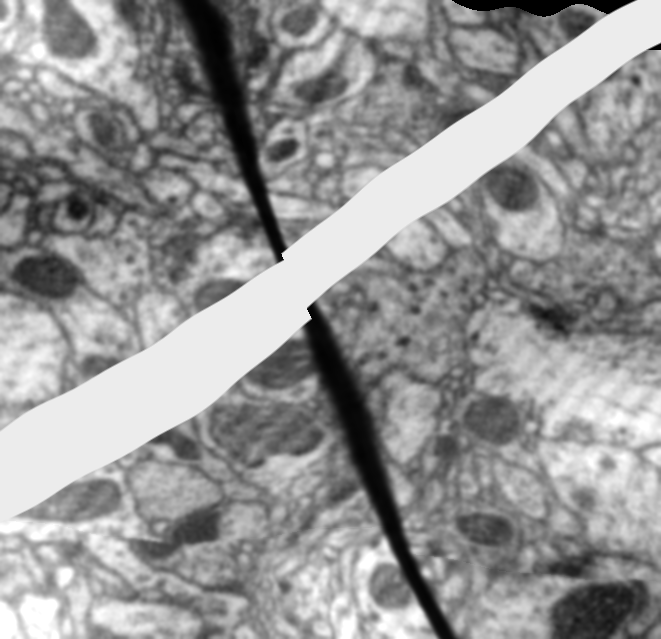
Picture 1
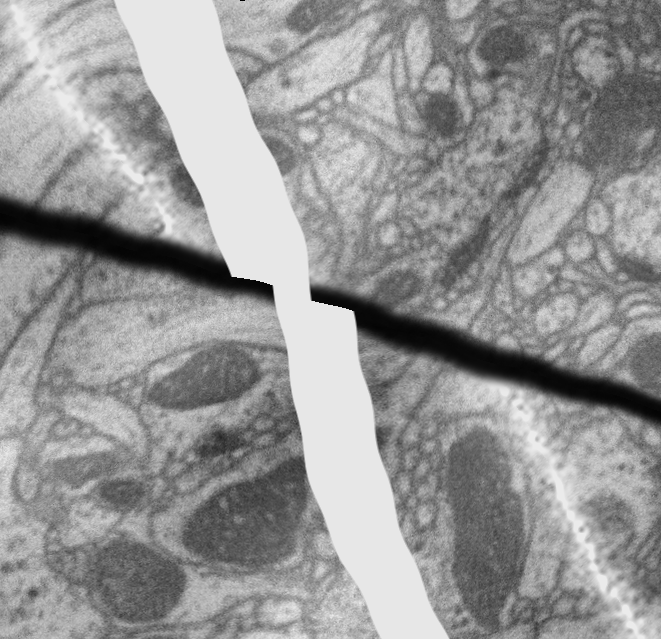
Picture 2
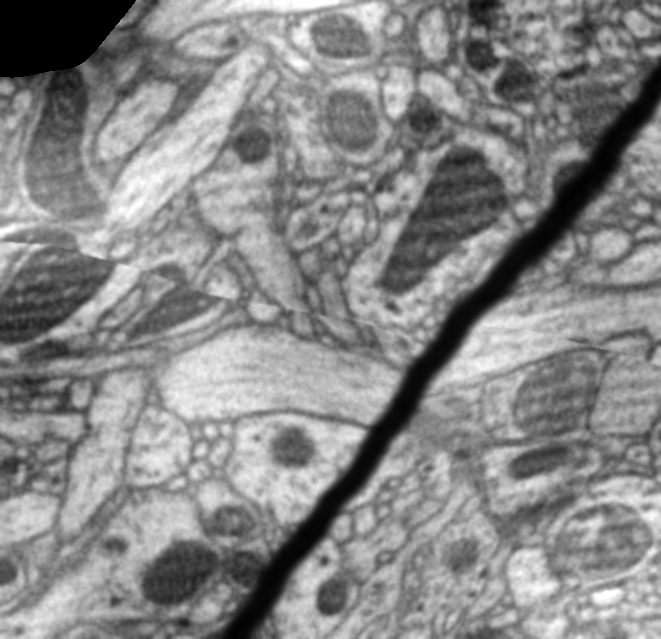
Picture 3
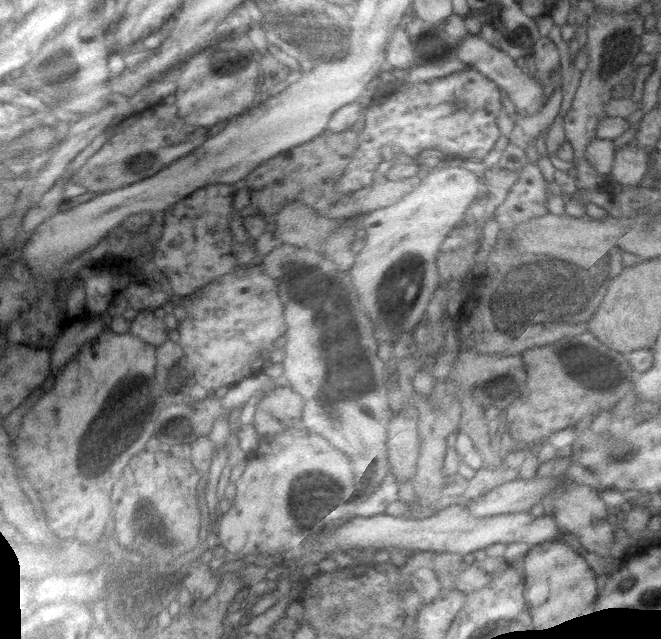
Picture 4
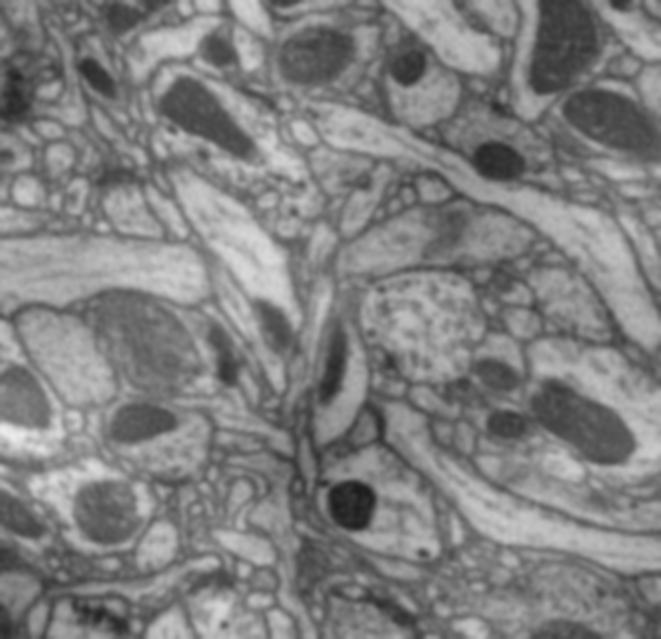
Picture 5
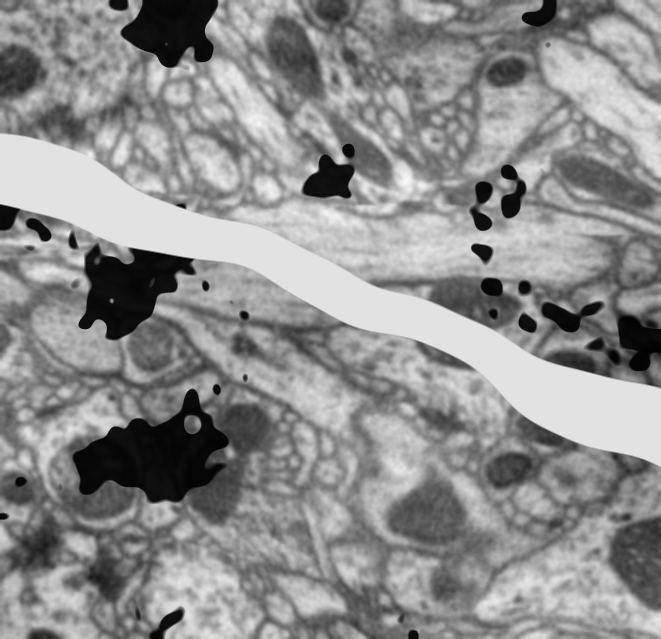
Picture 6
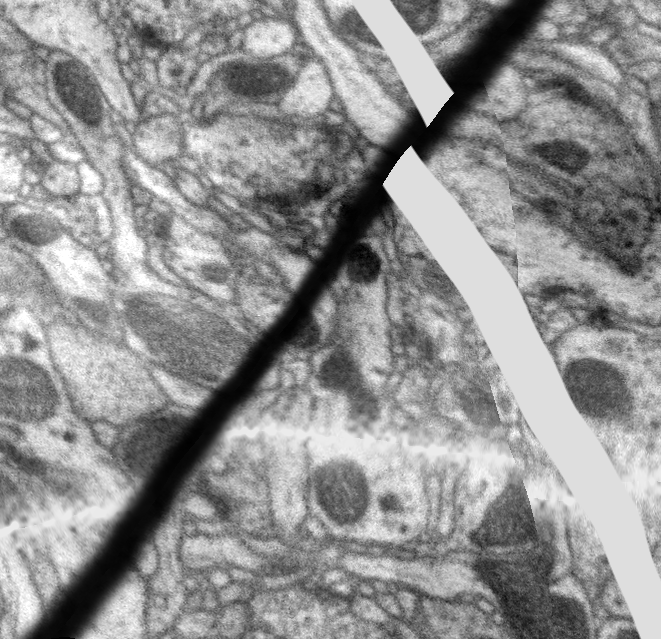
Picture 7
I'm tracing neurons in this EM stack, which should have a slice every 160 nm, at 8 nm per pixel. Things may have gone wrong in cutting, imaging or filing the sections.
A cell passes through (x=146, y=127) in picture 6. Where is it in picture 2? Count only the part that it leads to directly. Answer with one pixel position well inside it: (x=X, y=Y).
(x=594, y=311)

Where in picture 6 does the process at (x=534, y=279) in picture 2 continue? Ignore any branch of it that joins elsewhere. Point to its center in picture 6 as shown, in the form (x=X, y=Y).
(x=210, y=105)

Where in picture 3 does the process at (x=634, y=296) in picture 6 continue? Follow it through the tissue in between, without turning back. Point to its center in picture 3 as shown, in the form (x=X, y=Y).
(x=27, y=427)

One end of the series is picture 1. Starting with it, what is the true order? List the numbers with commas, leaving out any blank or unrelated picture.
1, 7, 4, 5, 3, 6, 2

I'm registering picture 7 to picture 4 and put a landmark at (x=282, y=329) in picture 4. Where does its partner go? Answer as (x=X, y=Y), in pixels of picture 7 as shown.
(x=388, y=320)

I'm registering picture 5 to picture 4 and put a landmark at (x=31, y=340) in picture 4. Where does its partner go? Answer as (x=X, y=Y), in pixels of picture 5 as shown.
(x=638, y=322)

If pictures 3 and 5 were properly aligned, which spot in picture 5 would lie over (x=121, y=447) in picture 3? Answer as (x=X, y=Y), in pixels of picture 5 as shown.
(x=608, y=297)

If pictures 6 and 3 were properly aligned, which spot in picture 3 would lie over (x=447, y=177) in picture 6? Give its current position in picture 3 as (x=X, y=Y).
(x=299, y=284)

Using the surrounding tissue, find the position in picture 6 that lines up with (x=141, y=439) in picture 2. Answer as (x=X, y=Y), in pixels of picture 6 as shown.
(x=546, y=347)

